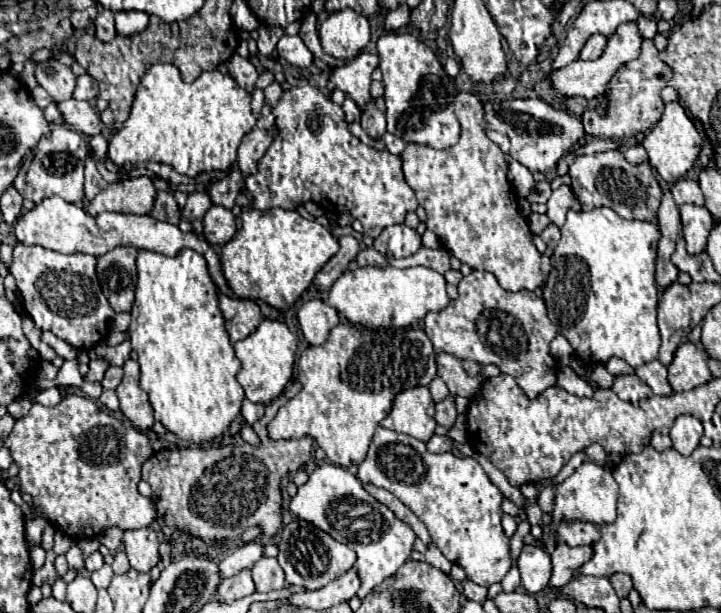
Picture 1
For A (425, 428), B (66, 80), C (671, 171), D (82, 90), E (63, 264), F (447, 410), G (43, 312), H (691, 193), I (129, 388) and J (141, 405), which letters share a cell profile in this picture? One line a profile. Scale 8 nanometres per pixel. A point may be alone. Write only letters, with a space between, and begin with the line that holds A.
A
B
C
D
E G
F
H
I J

